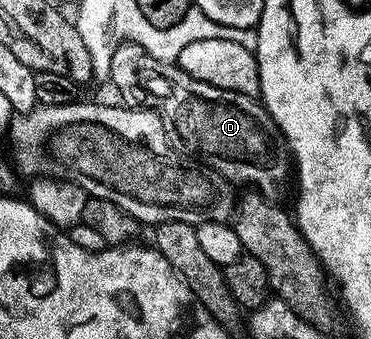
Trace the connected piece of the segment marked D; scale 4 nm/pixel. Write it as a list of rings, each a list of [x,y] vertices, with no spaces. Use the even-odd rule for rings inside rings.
[[[127,41],[123,45],[120,45],[114,52],[112,62],[110,63],[110,81],[116,84],[116,89],[120,92],[119,100],[123,102],[125,106],[136,107],[143,106],[143,108],[152,110],[153,113],[159,115],[161,121],[164,122],[165,130],[170,131],[172,129],[171,136],[175,138],[177,142],[189,154],[195,155],[203,164],[208,165],[211,169],[216,169],[223,177],[228,178],[229,181],[233,183],[239,183],[248,185],[244,187],[251,187],[255,192],[261,193],[264,197],[267,197],[269,201],[274,201],[277,203],[283,202],[283,197],[288,193],[289,182],[293,180],[294,177],[294,162],[290,156],[290,150],[285,142],[282,134],[280,134],[280,128],[274,123],[274,119],[268,113],[267,109],[264,108],[263,104],[257,98],[247,97],[241,93],[235,93],[234,91],[226,91],[222,87],[210,87],[210,83],[202,83],[198,79],[194,79],[190,75],[186,75],[186,71],[182,71],[179,65],[170,62],[160,62],[158,59],[154,59],[154,56],[150,51],[146,50],[140,45],[136,45],[133,41]]]

